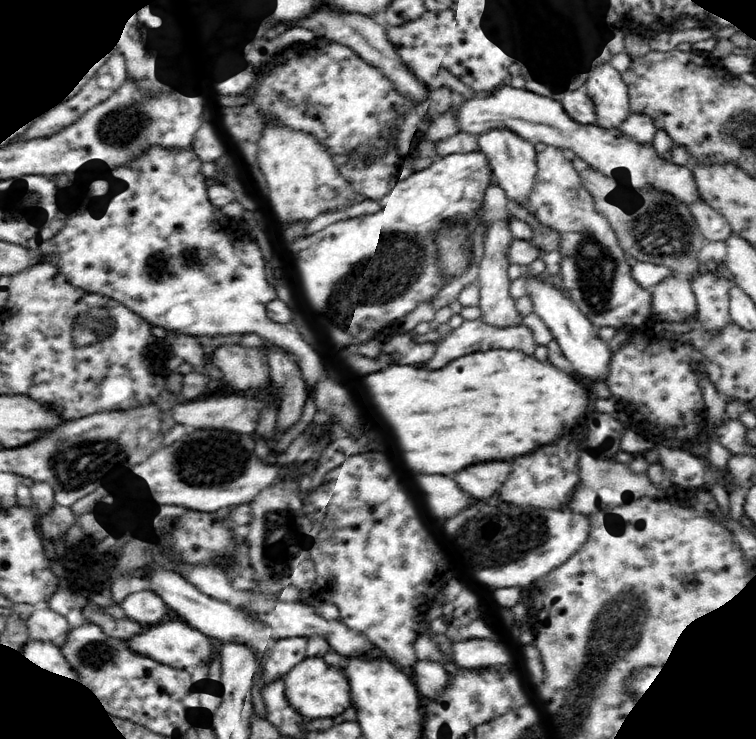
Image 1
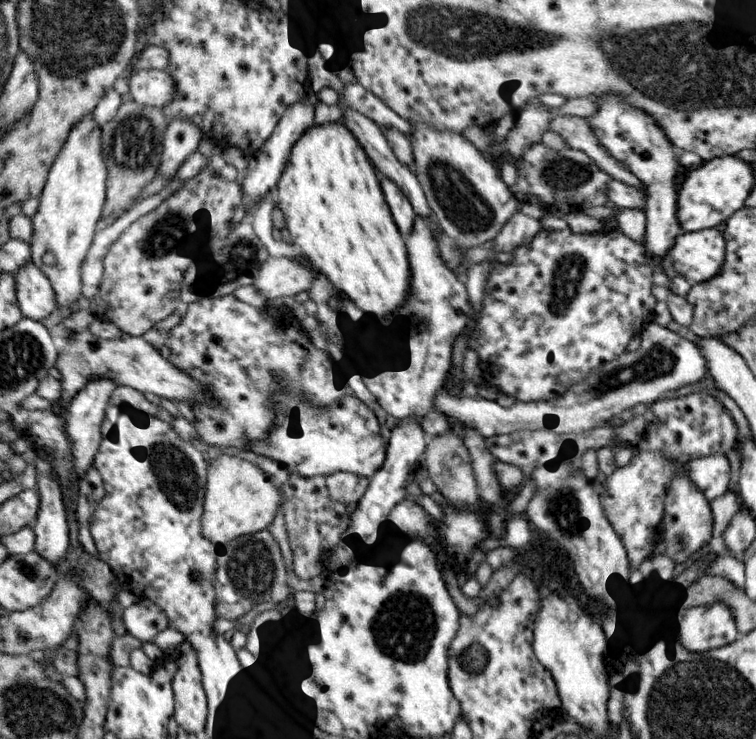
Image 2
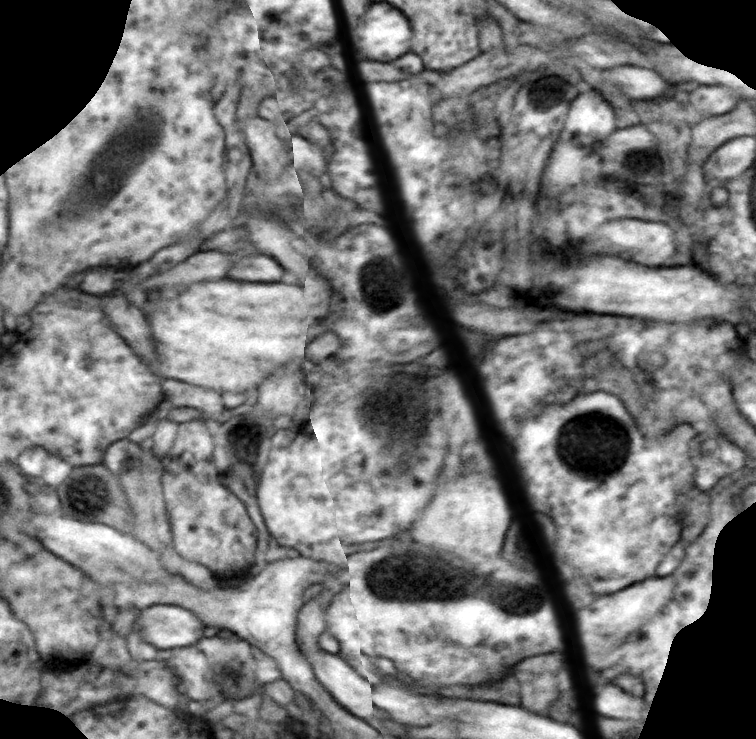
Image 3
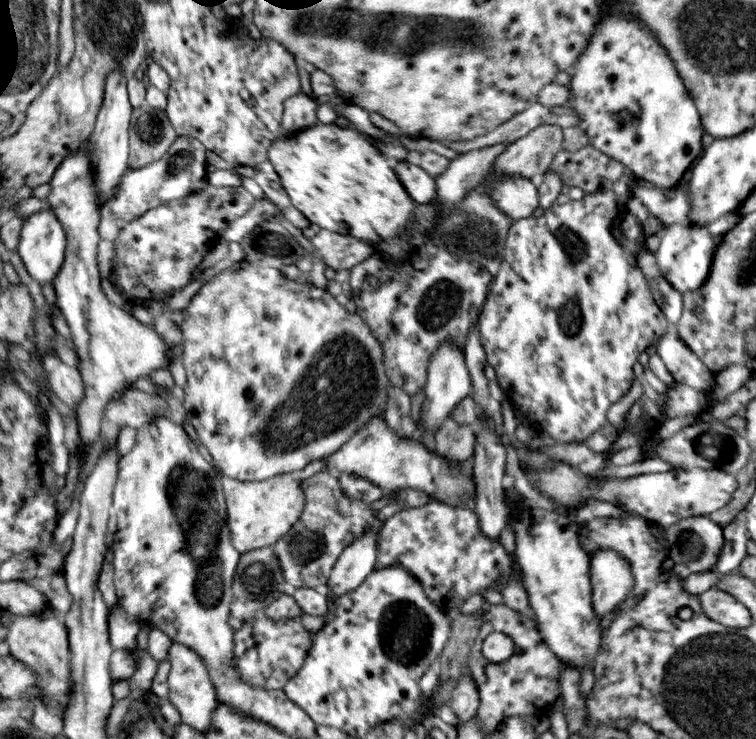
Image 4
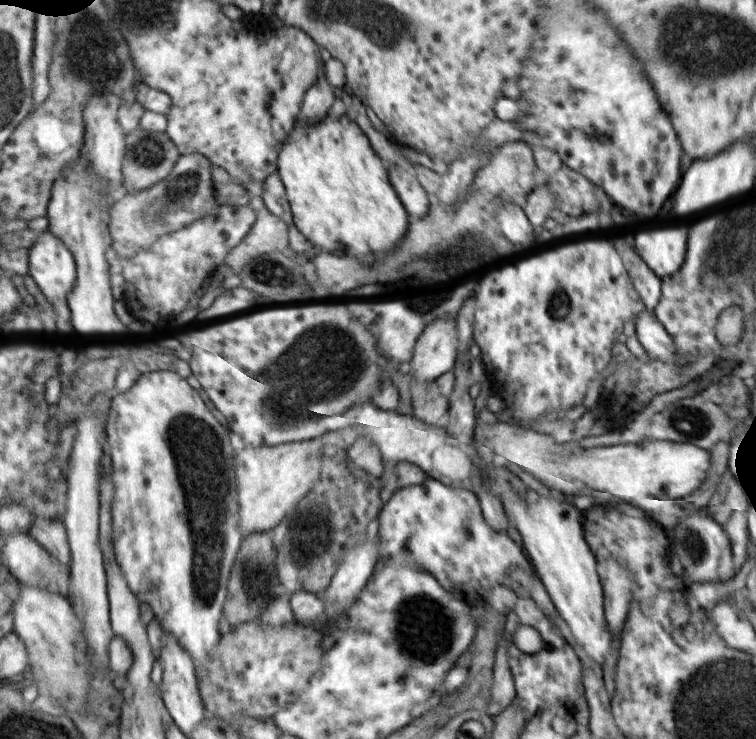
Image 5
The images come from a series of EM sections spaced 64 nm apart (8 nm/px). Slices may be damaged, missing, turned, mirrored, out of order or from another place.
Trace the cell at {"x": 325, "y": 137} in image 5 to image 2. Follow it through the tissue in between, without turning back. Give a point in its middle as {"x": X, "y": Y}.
{"x": 332, "y": 197}

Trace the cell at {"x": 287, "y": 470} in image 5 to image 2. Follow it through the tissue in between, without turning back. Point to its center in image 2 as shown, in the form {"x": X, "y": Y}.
{"x": 242, "y": 500}

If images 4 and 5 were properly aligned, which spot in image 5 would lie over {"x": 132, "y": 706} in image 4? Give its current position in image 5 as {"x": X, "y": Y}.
{"x": 131, "y": 700}

